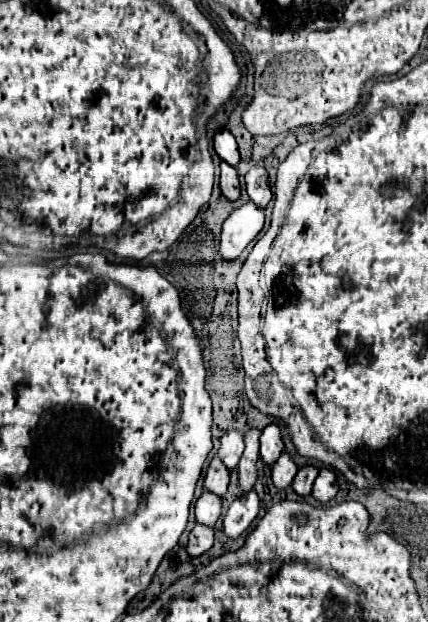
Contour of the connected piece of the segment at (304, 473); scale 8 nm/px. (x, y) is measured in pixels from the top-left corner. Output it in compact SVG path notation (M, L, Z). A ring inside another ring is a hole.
M305 465L305 467L301 467L301 469L297 471L297 475L295 475L295 479L293 479L293 485L291 485L291 487L295 489L295 493L299 493L299 495L309 495L317 473L319 473L319 469L317 469L315 465Z

